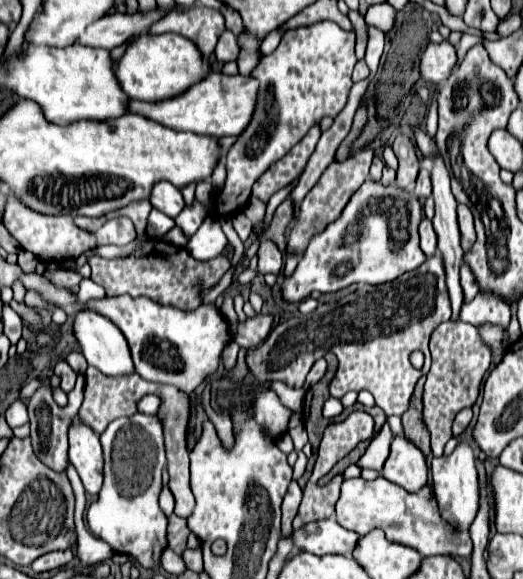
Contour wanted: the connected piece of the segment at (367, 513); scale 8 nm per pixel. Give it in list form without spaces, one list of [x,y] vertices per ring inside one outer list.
[[[379,476],[377,480],[349,478],[341,486],[341,496],[335,504],[337,522],[345,530],[353,530],[357,534],[367,534],[373,528],[381,528],[391,542],[405,544],[421,552],[423,556],[435,554],[457,554],[471,556],[473,544],[469,542],[469,532],[459,532],[449,526],[437,510],[433,502],[433,490],[429,486],[421,488],[417,494],[409,494],[401,490],[401,486]]]

